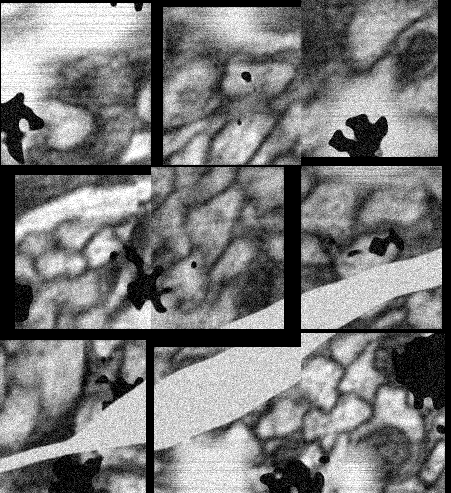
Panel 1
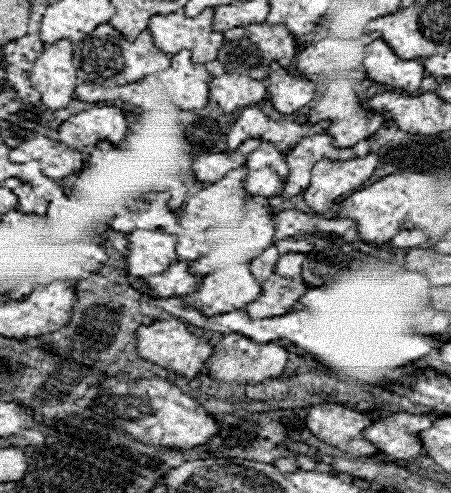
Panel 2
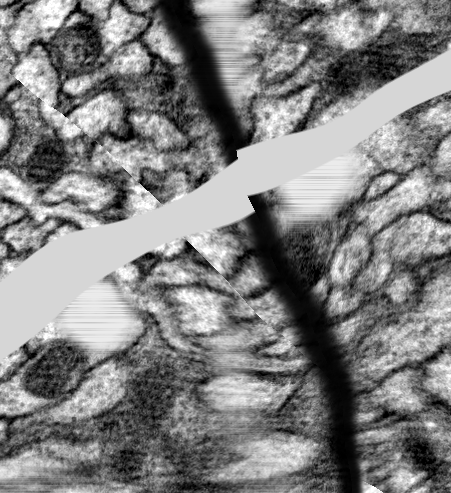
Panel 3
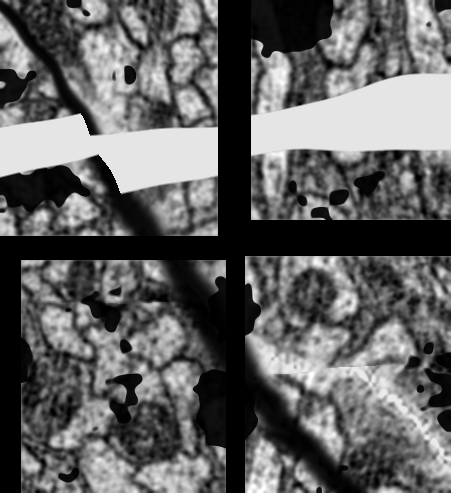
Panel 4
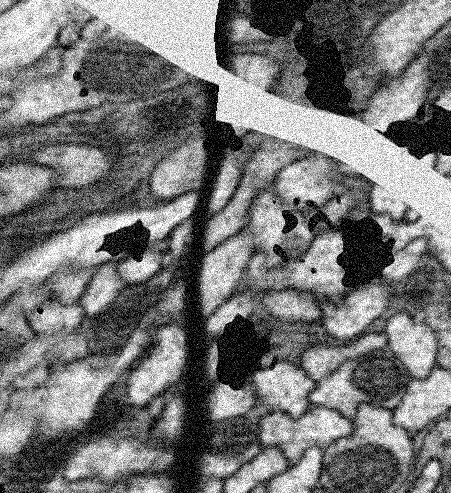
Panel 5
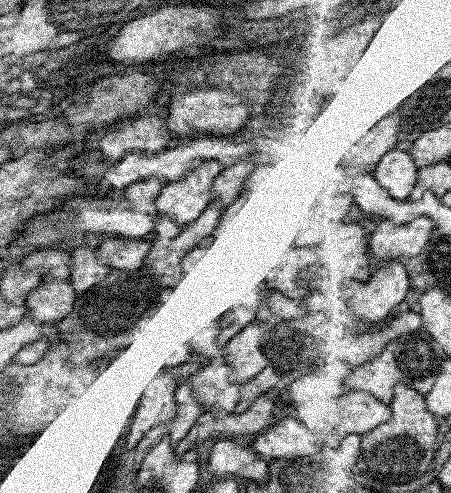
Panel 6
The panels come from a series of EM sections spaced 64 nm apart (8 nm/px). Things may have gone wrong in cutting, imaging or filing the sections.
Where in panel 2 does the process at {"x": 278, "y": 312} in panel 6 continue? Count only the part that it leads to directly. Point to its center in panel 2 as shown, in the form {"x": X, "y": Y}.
{"x": 177, "y": 188}

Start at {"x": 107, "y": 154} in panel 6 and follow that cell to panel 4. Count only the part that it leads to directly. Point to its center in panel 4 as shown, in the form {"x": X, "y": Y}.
{"x": 311, "y": 278}

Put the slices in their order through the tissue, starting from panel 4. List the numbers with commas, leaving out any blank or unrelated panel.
4, 1, 5, 2, 3, 6

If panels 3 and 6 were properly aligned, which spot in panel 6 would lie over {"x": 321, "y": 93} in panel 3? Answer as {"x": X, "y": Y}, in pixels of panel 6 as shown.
{"x": 125, "y": 441}

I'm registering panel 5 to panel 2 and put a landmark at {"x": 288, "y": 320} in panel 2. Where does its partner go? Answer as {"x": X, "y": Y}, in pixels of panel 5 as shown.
{"x": 165, "y": 228}

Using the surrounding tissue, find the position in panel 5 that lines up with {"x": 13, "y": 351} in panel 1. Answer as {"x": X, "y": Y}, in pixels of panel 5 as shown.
{"x": 20, "y": 386}

